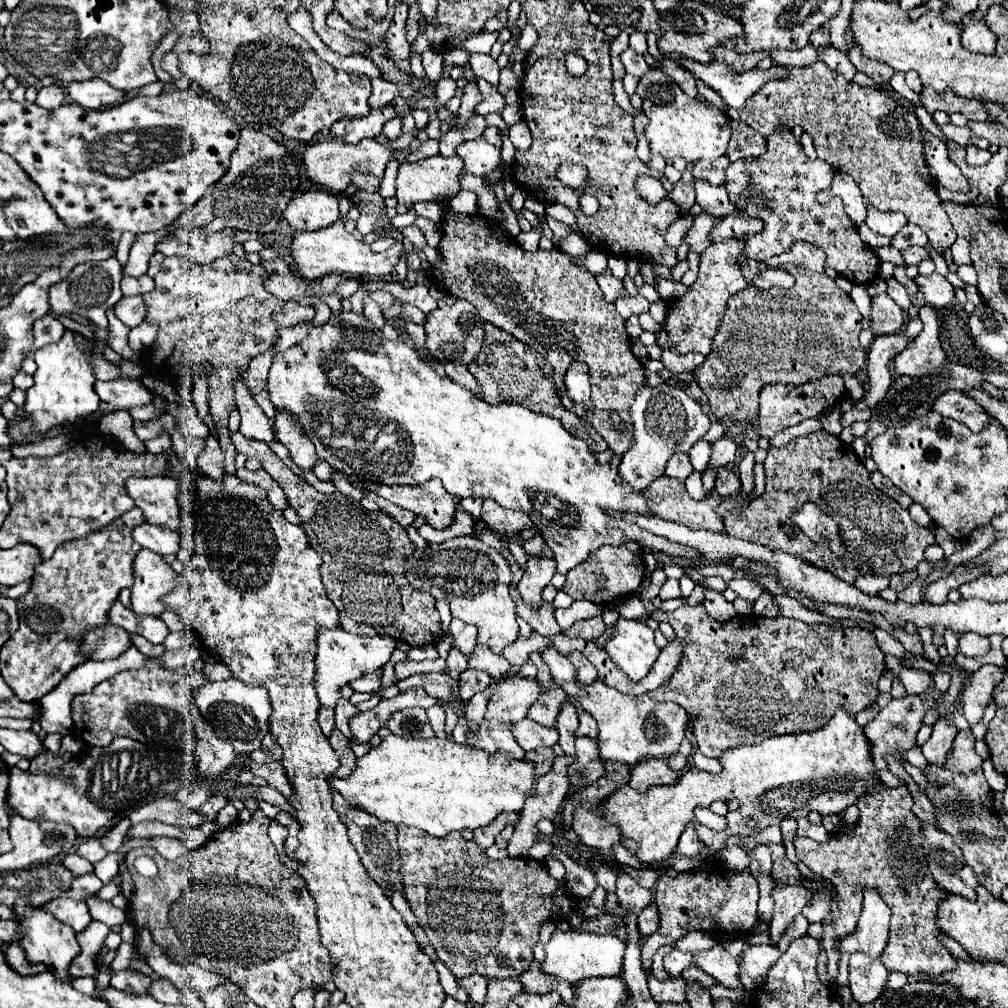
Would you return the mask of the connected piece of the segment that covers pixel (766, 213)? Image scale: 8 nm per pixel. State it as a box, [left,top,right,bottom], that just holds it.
[727,128,879,284]

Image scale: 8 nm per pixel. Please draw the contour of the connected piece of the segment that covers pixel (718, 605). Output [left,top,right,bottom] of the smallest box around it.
[703,590,737,622]

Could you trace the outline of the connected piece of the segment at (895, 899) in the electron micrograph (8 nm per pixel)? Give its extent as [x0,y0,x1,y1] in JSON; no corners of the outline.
[793,784,957,982]

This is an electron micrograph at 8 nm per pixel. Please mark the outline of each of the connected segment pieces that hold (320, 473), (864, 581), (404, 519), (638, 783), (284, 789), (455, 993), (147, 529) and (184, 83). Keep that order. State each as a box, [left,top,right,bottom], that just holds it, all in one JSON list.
[[313,459,331,481],[853,574,889,596],[365,492,415,528],[629,760,679,792],[245,758,293,798],[435,960,469,1004],[133,522,181,556],[163,52,191,90]]

